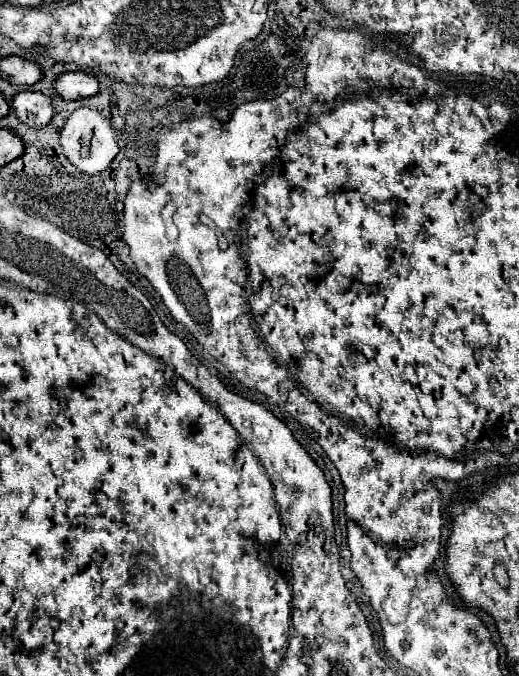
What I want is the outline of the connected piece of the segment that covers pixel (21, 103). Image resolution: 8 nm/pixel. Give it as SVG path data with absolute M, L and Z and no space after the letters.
M19 92L11 100L11 108L17 114L17 118L31 128L47 126L55 114L51 98L43 96L41 92Z

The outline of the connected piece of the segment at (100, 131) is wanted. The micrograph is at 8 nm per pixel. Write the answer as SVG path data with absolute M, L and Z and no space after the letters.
M79 108L69 116L69 120L65 122L65 126L61 130L59 142L61 142L63 154L67 156L67 160L81 174L87 174L87 176L103 172L119 152L115 132L113 132L109 120L105 120L97 110L91 110L91 108Z

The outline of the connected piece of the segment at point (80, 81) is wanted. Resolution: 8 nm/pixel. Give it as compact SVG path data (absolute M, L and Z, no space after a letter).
M65 72L53 82L53 88L63 100L69 102L69 100L79 100L97 94L99 82L95 76L85 72Z

